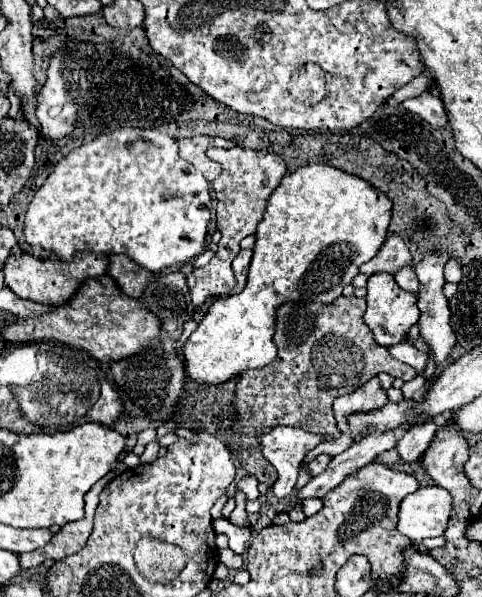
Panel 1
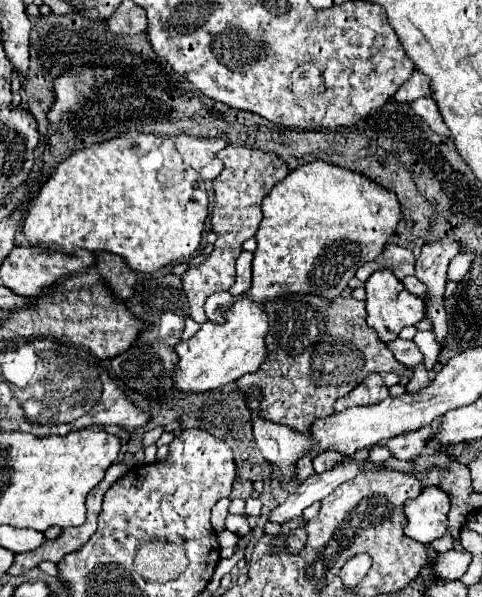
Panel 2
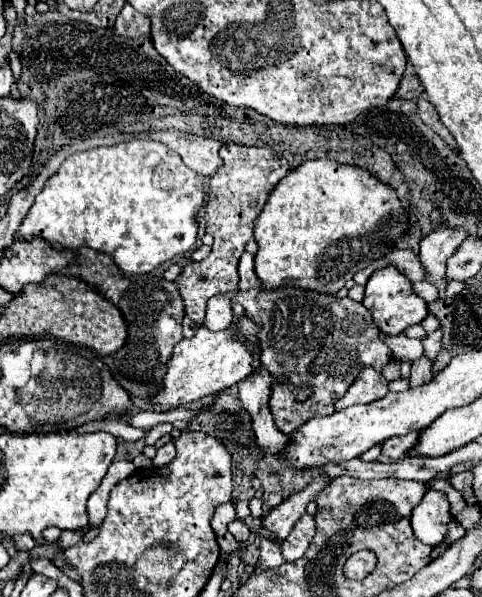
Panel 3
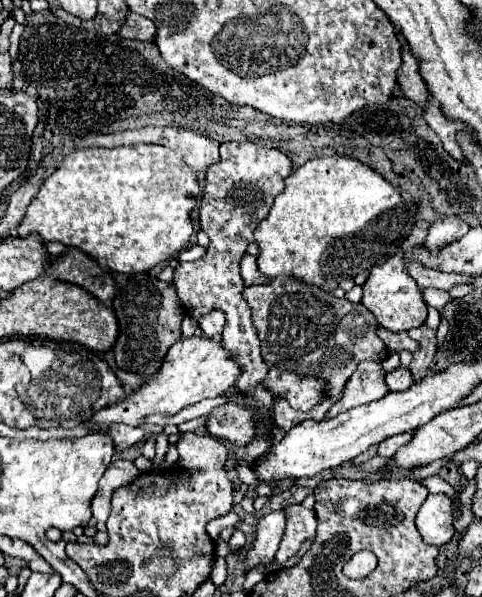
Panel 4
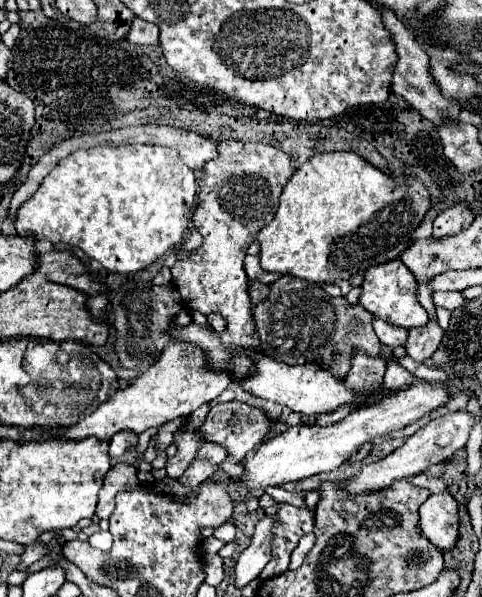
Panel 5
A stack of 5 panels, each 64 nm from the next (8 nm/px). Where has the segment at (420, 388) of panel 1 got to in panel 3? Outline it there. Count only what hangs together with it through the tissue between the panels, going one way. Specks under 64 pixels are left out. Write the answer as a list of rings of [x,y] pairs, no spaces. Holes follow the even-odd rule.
[[[422,356],[420,360],[416,360],[412,364],[412,376],[410,376],[410,386],[416,388],[416,386],[422,386],[422,384],[428,384],[432,380],[432,362],[426,360],[426,356]]]

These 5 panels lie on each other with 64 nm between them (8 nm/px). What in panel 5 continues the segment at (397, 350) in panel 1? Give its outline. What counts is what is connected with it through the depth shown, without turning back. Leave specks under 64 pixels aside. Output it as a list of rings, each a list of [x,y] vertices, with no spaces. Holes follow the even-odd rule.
[[[374,320],[374,332],[380,338],[382,344],[386,344],[388,348],[396,348],[396,346],[404,346],[408,340],[406,330],[402,328],[392,328],[392,324],[384,324],[384,320]]]

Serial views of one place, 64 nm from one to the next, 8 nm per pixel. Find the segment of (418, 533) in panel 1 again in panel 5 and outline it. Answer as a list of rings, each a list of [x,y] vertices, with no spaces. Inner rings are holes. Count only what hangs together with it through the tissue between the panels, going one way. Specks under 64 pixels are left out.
[[[450,492],[432,494],[420,506],[420,528],[440,550],[450,550],[458,538],[458,502]]]

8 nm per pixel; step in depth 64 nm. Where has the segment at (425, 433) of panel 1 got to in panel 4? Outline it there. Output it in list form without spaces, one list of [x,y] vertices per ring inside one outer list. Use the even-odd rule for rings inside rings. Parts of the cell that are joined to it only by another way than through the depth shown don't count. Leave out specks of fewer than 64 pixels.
[[[406,432],[406,434],[398,434],[398,436],[392,436],[388,440],[384,440],[380,446],[378,446],[378,456],[386,456],[386,458],[392,458],[396,454],[398,448],[402,448],[404,444],[408,444],[412,440],[412,432]]]

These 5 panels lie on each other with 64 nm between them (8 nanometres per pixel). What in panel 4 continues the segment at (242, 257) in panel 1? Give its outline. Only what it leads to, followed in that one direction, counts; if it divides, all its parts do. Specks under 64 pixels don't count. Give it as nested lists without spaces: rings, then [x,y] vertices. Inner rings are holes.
[[[246,254],[242,258],[242,262],[240,262],[240,274],[242,274],[244,286],[254,286],[254,284],[266,284],[266,282],[270,282],[266,276],[258,274],[256,256],[250,256],[250,254]]]

